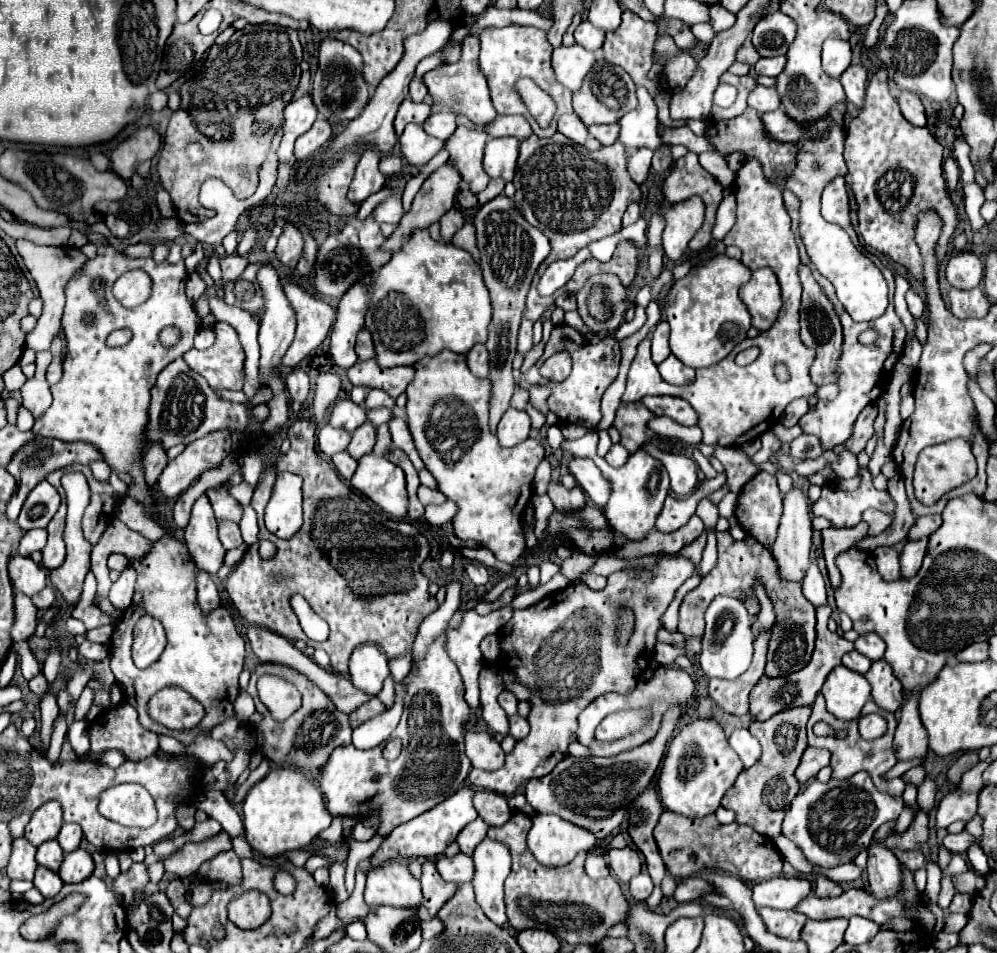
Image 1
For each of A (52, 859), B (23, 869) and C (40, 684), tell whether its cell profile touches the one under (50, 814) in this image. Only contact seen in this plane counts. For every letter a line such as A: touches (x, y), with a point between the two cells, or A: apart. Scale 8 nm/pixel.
A: touches (45, 841)
B: touches (29, 841)
C: apart

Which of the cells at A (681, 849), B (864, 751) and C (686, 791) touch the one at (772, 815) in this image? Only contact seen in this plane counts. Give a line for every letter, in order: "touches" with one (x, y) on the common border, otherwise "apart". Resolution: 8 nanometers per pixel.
A: touches (753, 829)
B: touches (806, 724)
C: touches (731, 787)

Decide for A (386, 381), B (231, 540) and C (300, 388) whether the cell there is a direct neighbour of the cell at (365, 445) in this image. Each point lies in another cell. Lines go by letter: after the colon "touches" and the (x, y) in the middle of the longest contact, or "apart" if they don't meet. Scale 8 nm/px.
A: apart
B: apart
C: apart

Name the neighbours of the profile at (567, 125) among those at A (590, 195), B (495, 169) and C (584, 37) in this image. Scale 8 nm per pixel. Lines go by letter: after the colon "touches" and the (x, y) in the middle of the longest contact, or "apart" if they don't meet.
A: touches (569, 138)
B: apart
C: apart

